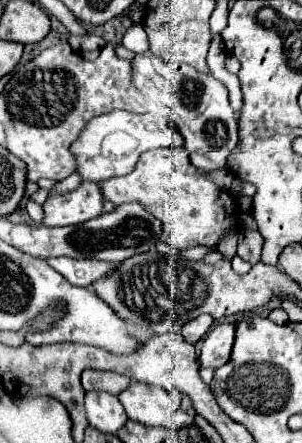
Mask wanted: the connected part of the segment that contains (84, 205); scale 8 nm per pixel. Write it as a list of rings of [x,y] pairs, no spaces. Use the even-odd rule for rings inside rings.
[[[83,181],[81,187],[77,187],[75,191],[47,199],[43,209],[43,225],[47,227],[79,225],[103,213],[103,193],[97,183]]]

